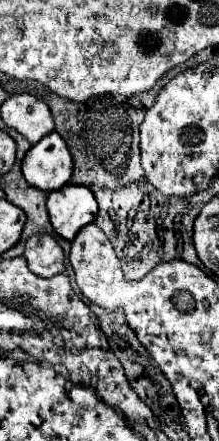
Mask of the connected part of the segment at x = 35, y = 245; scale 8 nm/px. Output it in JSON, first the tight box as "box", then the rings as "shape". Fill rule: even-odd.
{"box":[24,235,64,277],"shape":[[[32,235],[26,241],[24,257],[28,269],[40,277],[54,277],[64,271],[64,251],[50,235]]]}

